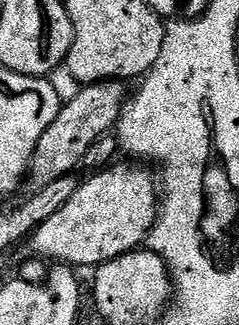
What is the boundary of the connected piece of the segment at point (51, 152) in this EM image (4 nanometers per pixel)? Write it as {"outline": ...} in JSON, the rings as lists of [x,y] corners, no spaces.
{"outline":[[[120,81],[96,82],[94,86],[81,89],[75,100],[64,103],[61,111],[55,116],[51,128],[39,136],[35,144],[35,152],[29,161],[27,175],[28,185],[33,185],[34,191],[41,190],[51,180],[59,180],[65,174],[71,174],[82,165],[87,156],[87,148],[95,144],[104,134],[110,133],[116,127],[117,119],[121,116],[121,109],[127,101],[127,90]]]}

